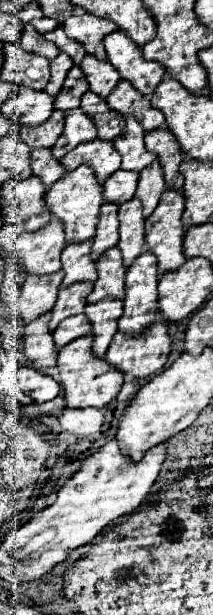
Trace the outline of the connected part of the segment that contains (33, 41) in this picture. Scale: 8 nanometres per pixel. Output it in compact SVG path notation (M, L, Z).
M25 26L23 28L23 36L21 36L21 48L27 50L27 52L33 52L33 54L39 54L47 60L53 60L57 54L59 54L59 48L51 42L47 42L43 38L43 34L35 32L33 26Z

